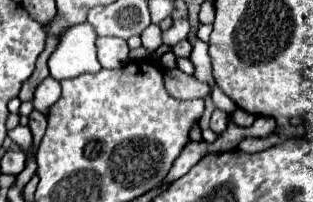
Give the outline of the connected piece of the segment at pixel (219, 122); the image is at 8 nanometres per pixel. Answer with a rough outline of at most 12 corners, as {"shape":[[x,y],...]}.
{"shape":[[214,110],[210,128],[216,134],[226,130],[226,112]]}

